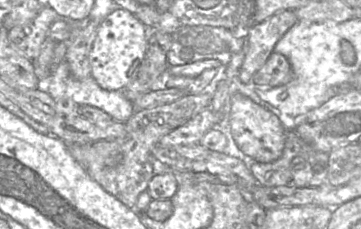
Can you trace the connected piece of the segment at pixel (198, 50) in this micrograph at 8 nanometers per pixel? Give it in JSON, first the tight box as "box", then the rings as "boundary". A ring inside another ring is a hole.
{"box":[168,26,244,66],"boundary":[[[183,26],[170,34],[168,65],[185,65],[205,59],[216,59],[226,66],[232,56],[244,48],[244,38],[234,37],[223,27]]]}

